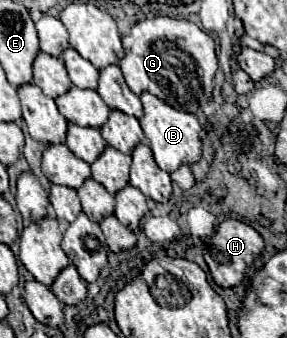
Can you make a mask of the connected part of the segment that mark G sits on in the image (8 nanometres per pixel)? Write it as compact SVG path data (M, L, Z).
M151 17L137 21L127 35L123 35L125 55L119 61L123 77L141 95L149 91L169 103L171 107L197 113L203 103L211 99L213 75L217 71L217 55L213 37L183 17Z

